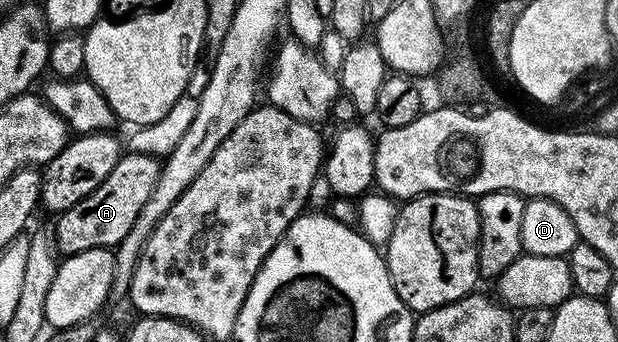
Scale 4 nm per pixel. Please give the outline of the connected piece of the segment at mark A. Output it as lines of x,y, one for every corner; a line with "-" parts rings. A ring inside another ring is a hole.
125,152
120,161
114,163
114,171
106,175
103,183
90,191
86,199
74,203
74,207
55,218
55,248
67,255
91,249
112,249
120,245
134,226
142,207
150,199
155,184
158,183
161,166
161,158
152,157
149,153

